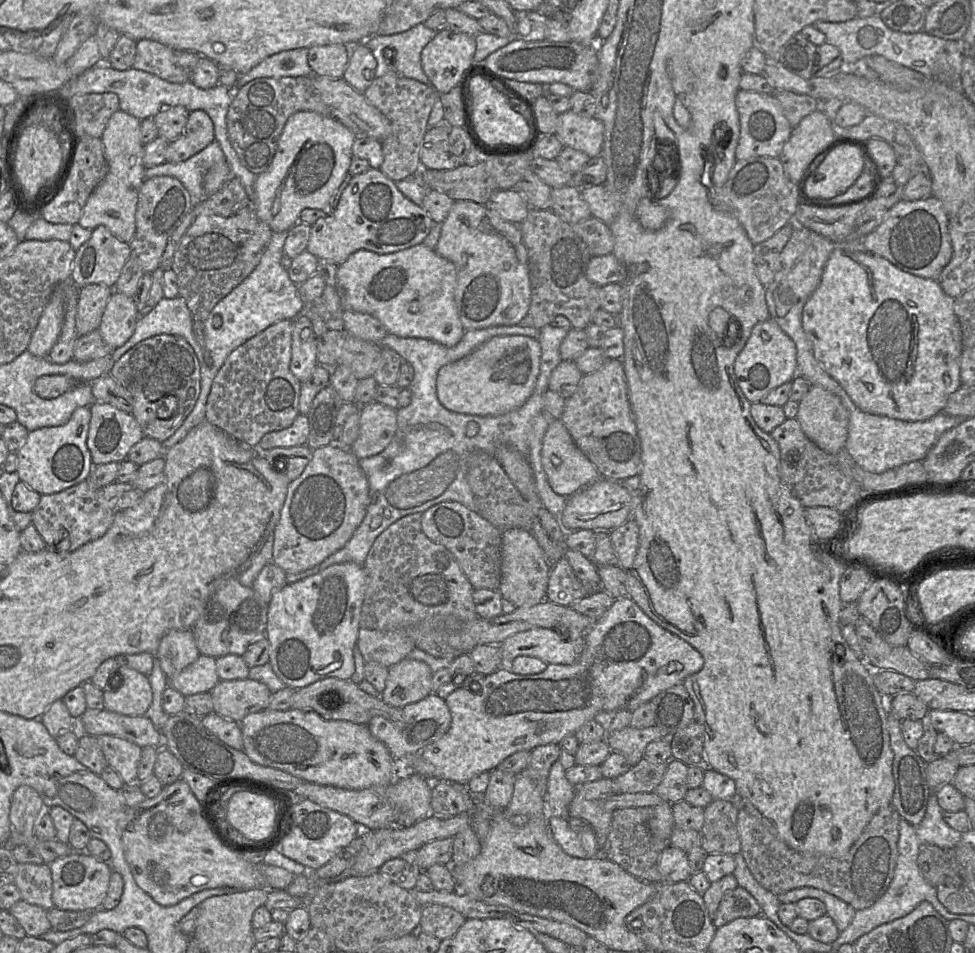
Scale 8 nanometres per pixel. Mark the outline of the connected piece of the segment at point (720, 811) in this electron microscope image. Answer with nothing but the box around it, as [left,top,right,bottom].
[699,800,741,856]

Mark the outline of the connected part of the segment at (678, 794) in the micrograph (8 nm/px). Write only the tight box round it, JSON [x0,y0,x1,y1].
[654,758,689,804]

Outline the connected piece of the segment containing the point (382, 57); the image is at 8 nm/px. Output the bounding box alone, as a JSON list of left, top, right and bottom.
[364,23,437,85]

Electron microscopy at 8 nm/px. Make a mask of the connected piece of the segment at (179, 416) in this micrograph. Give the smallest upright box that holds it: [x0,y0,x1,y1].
[109,334,201,442]

